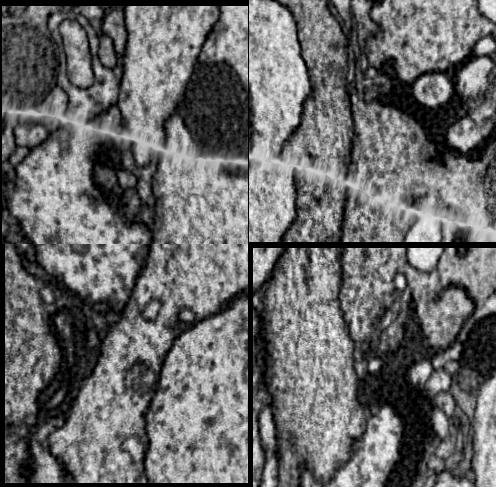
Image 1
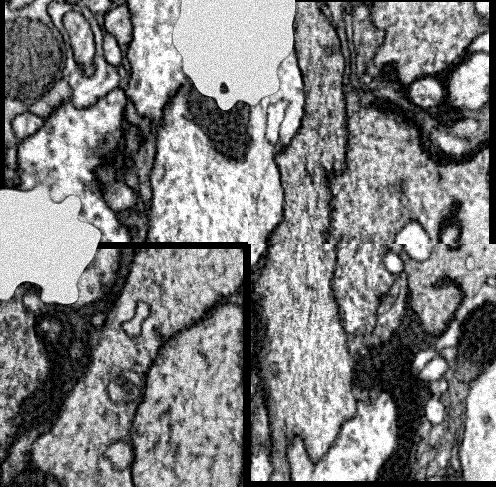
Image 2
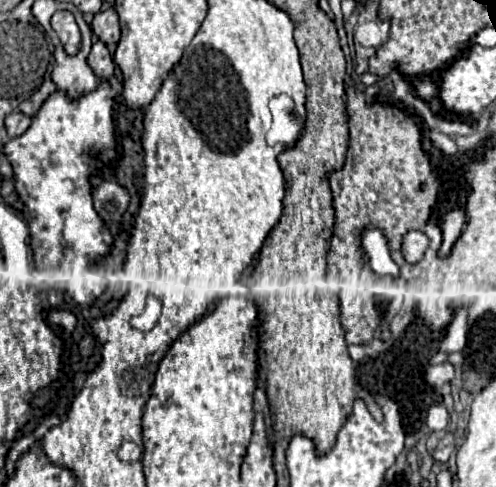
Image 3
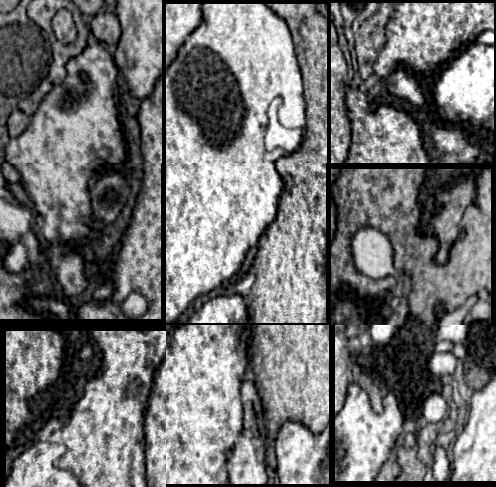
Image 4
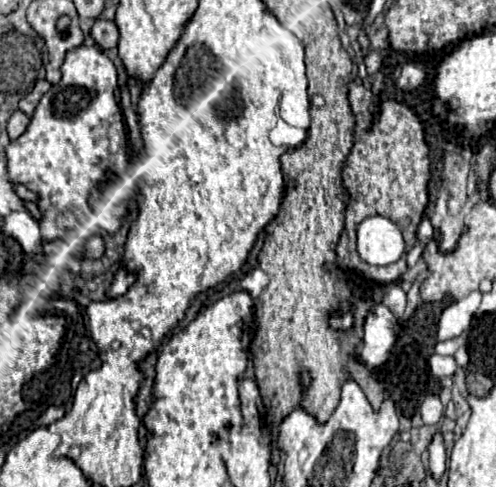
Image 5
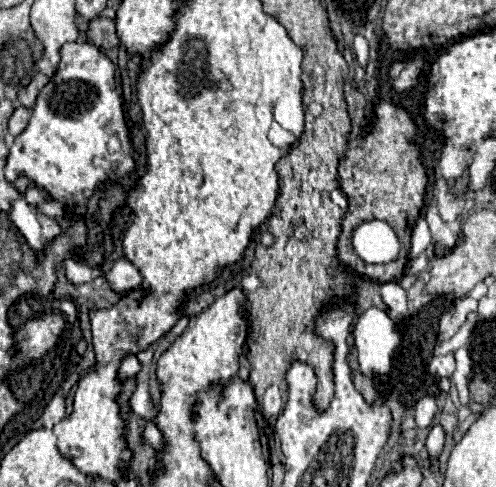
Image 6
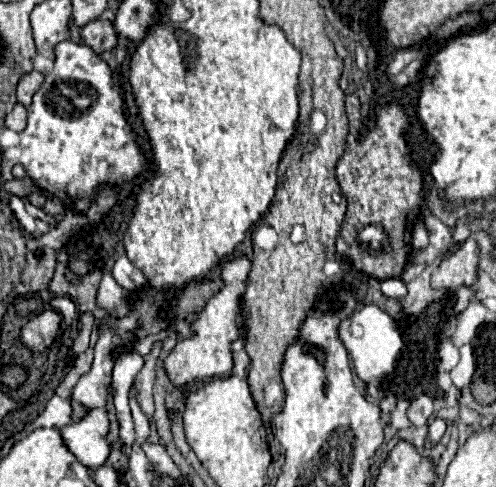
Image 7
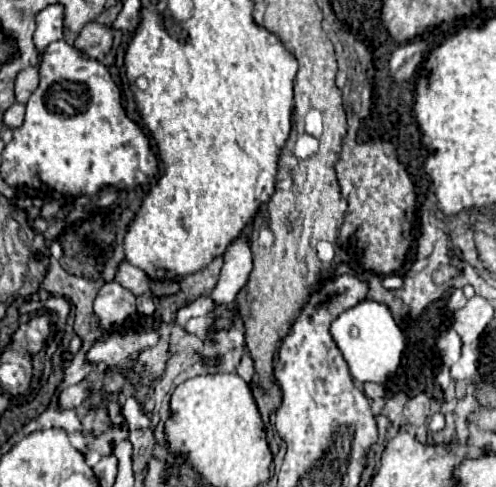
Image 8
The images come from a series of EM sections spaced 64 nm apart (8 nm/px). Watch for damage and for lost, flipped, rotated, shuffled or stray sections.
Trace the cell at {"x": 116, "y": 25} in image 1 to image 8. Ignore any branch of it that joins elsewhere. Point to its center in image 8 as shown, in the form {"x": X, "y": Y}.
{"x": 96, "y": 39}

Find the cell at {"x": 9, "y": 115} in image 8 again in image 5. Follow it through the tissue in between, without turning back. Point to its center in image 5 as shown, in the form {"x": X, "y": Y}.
{"x": 19, "y": 122}

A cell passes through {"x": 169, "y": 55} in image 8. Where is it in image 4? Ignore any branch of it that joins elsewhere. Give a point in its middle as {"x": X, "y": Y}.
{"x": 211, "y": 187}

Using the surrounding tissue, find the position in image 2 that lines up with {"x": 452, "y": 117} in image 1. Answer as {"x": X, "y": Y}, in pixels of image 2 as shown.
{"x": 448, "y": 121}

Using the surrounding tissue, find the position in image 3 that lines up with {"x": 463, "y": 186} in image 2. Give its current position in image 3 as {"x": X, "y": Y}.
{"x": 465, "y": 184}

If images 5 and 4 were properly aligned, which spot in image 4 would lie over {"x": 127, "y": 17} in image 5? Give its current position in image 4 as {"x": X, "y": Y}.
{"x": 125, "y": 14}

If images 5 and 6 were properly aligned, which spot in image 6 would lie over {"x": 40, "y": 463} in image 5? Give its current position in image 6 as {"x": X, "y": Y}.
{"x": 38, "y": 466}

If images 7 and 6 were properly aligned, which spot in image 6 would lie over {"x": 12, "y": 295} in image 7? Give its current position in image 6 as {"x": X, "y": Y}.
{"x": 12, "y": 295}

